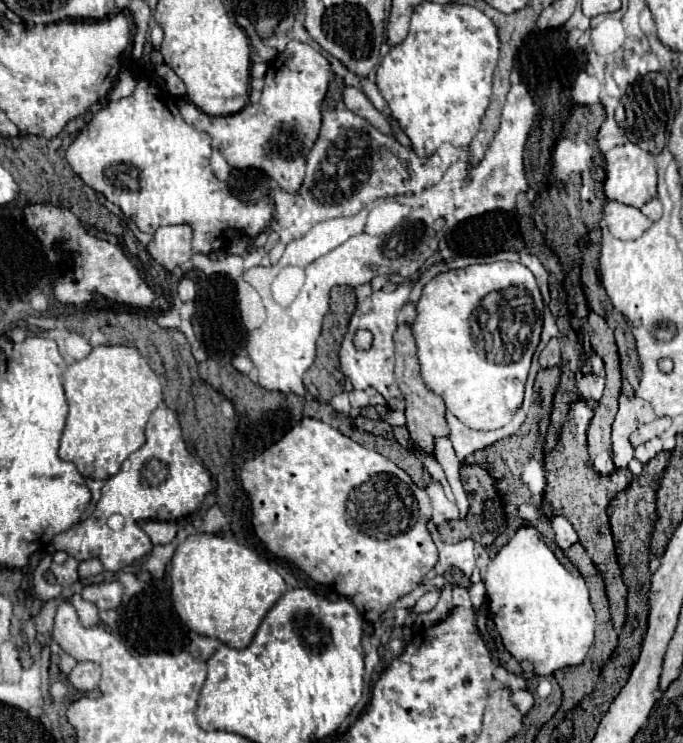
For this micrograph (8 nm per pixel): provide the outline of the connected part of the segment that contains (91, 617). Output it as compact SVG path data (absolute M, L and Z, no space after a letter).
M74 594L74 596L70 598L70 602L72 602L72 606L76 608L76 612L78 612L78 618L80 618L82 626L90 628L90 626L96 626L96 624L100 624L98 608L96 608L92 602L86 602L86 600L82 600L82 598L80 598L80 594Z

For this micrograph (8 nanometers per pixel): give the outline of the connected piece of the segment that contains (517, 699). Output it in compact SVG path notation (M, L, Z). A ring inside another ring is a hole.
M518 690L518 692L514 692L514 694L510 696L510 700L512 700L512 704L514 704L522 714L526 714L526 712L532 708L532 704L534 704L534 698L532 698L532 694L530 694L528 690Z

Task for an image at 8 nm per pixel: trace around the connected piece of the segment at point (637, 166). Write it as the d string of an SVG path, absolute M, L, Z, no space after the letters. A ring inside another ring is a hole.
M620 127L622 134L610 134L610 136L596 137L598 148L606 153L606 182L604 182L604 194L608 200L622 202L634 208L642 208L646 202L650 202L656 196L656 166L654 158L638 148L630 136L627 135L626 129Z

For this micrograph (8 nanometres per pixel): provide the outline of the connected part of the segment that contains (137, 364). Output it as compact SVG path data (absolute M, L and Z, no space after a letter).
M96 346L86 358L70 364L62 376L66 400L70 406L64 434L60 438L60 458L74 462L84 478L104 480L114 476L122 462L144 446L144 428L150 414L162 402L162 384L150 370L146 358L134 346Z

